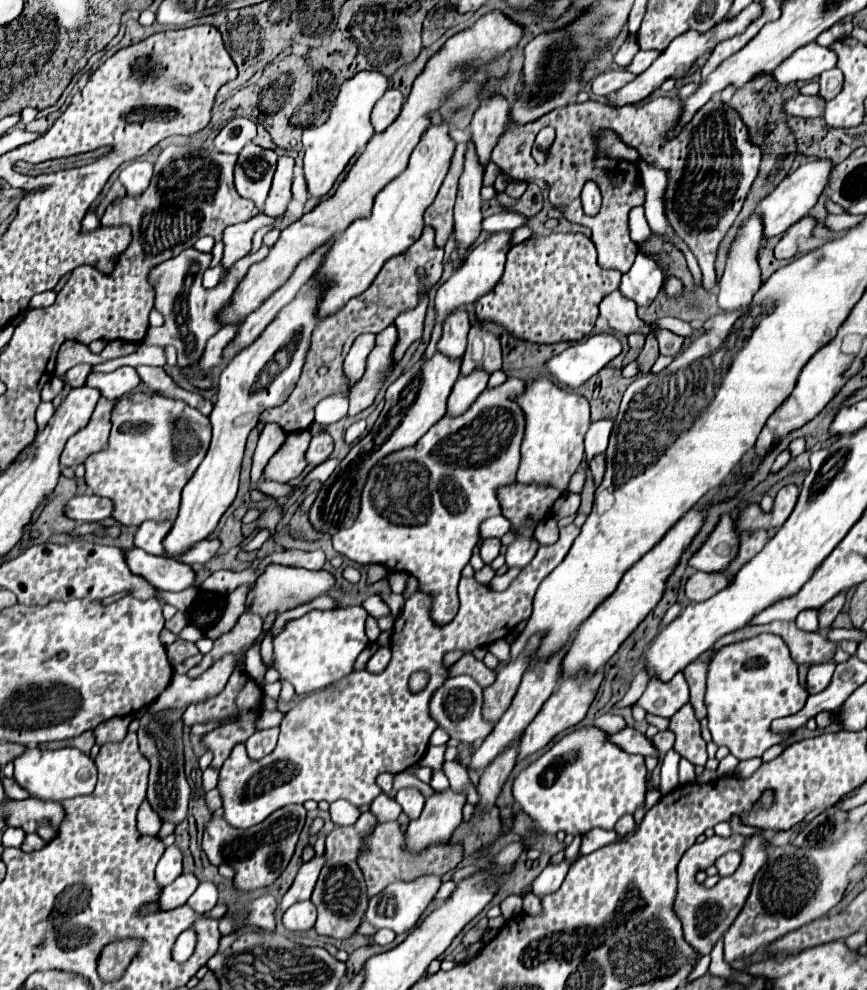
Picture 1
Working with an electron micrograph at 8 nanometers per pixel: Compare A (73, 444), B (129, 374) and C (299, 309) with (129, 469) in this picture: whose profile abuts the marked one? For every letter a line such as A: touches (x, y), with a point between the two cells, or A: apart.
A: touches (107, 439)
B: touches (125, 395)
C: touches (182, 490)

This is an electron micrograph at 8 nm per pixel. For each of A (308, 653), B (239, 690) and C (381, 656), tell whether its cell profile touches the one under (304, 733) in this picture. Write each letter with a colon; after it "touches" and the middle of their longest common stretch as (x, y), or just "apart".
A: touches (316, 690)
B: touches (230, 752)
C: touches (385, 667)

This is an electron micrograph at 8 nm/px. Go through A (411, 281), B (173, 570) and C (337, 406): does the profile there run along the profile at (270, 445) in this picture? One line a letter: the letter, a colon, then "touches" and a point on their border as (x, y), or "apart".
A: touches (277, 425)
B: apart
C: apart

